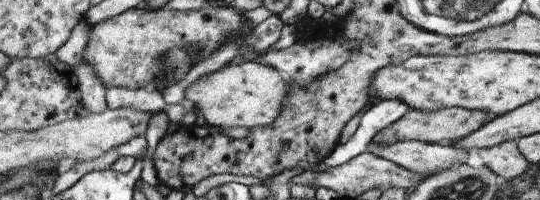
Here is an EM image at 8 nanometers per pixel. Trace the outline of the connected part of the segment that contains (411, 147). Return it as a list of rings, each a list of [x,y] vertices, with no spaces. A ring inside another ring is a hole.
[[[418,140],[399,141],[387,146],[372,142],[368,151],[411,172],[427,175],[466,164],[468,157],[467,150],[455,148],[451,143],[429,144]]]

